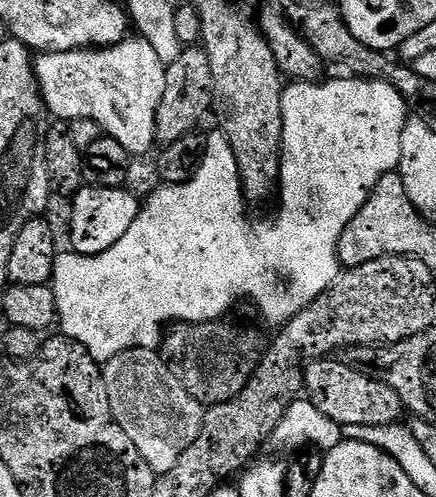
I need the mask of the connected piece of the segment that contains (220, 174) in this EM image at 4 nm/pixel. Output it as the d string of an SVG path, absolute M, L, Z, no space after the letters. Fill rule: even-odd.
M328 79L322 80L320 83L314 83L312 81L293 81L286 84L281 91L281 110L283 111L283 143L281 144L281 180L279 182L279 198L281 197L281 210L278 211L274 217L269 217L266 221L252 221L249 218L247 208L247 202L245 200L245 193L241 190L241 176L239 175L239 167L235 163L235 155L231 151L231 147L227 143L224 133L220 131L210 132L208 134L208 145L206 147L206 157L203 159L202 166L198 168L196 175L191 178L189 182L185 182L182 185L169 185L162 184L161 189L157 189L149 198L144 198L139 215L135 219L135 223L131 223L131 227L127 231L127 235L123 235L123 239L119 239L119 243L115 243L115 247L111 247L107 251L103 251L99 255L94 257L80 257L79 254L72 251L61 251L57 254L57 262L53 268L53 280L51 282L51 288L55 295L55 303L57 304L57 319L59 322L59 329L64 336L69 337L72 341L77 341L83 347L87 347L87 351L91 355L91 359L95 359L99 363L107 362L115 358L115 355L119 355L121 352L125 352L131 348L147 348L156 350L160 346L163 340L163 330L170 323L176 323L179 321L216 321L226 316L225 312L232 307L236 301L241 301L244 297L265 297L272 291L273 285L277 285L281 281L281 276L286 273L289 276L289 281L297 289L277 289L273 293L273 302L269 305L269 313L273 317L278 317L278 322L284 323L290 321L295 315L299 315L301 309L307 308L307 306L316 299L319 295L323 295L323 291L330 289L337 281L337 278L341 276L343 272L343 266L340 261L337 260L337 248L339 247L339 239L343 235L343 231L347 227L347 223L351 223L351 219L355 219L355 215L363 207L363 203L367 203L370 191L375 187L375 183L379 183L379 179L383 179L385 173L394 172L400 166L401 163L401 140L403 139L403 131L405 130L405 122L407 120L407 102L402 97L394 85L387 85L384 81L375 81L372 79L345 79L349 81L328 81Z

